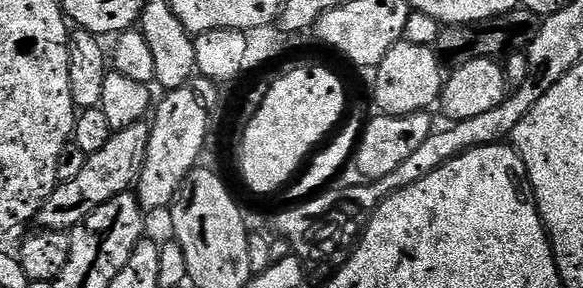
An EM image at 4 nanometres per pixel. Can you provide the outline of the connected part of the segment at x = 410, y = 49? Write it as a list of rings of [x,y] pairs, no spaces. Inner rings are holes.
[[[405,40],[397,42],[373,71],[374,102],[378,105],[377,109],[388,116],[408,116],[429,111],[429,106],[433,102],[435,105],[442,97],[444,70],[442,74],[441,64],[443,65],[439,55],[431,47]]]

